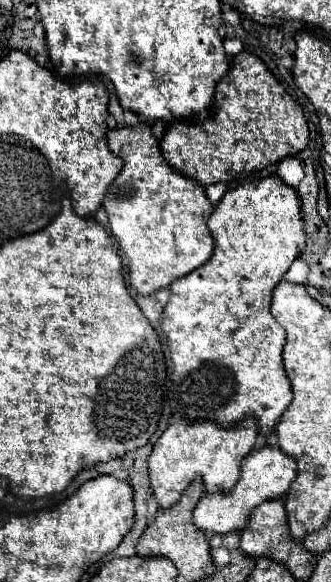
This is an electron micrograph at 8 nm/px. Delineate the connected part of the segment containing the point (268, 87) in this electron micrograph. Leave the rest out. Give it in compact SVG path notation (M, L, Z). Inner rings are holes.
M241 52L233 58L231 70L215 88L209 120L193 126L185 122L169 126L161 140L161 154L175 172L207 188L219 182L229 184L243 172L259 172L271 168L287 156L297 156L307 148L307 144L309 144L309 126L299 104L285 92L285 88L275 80L275 76L267 70L267 66L257 56L249 52Z

